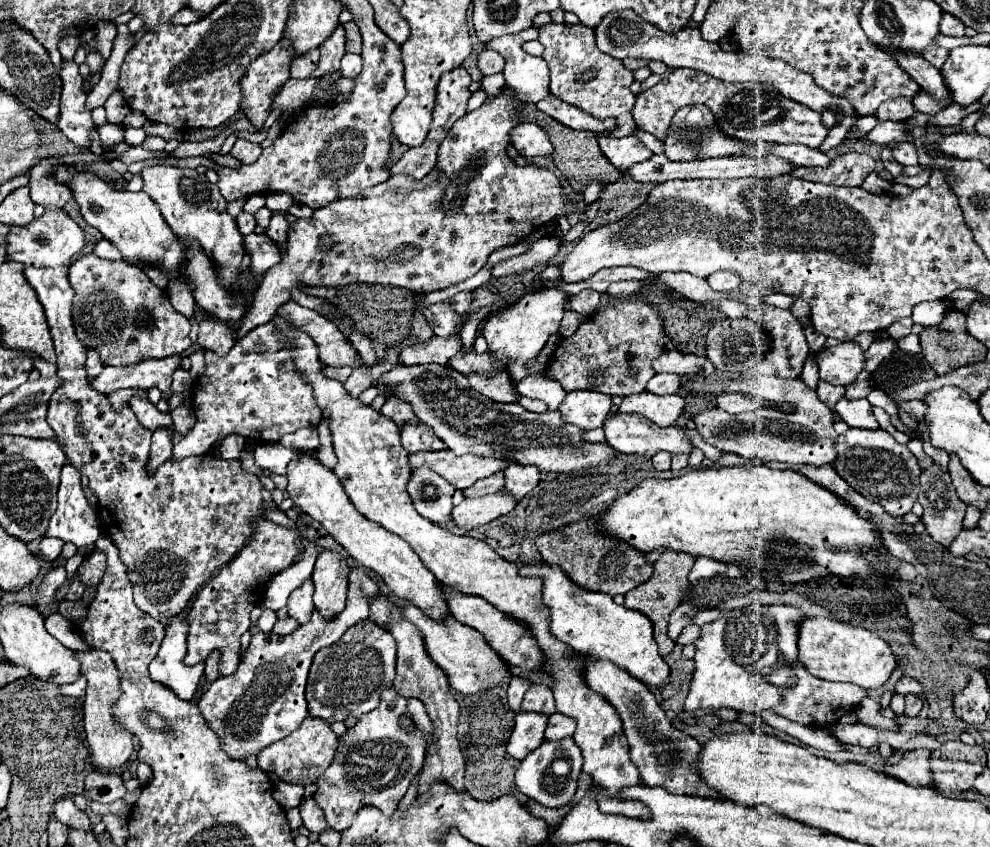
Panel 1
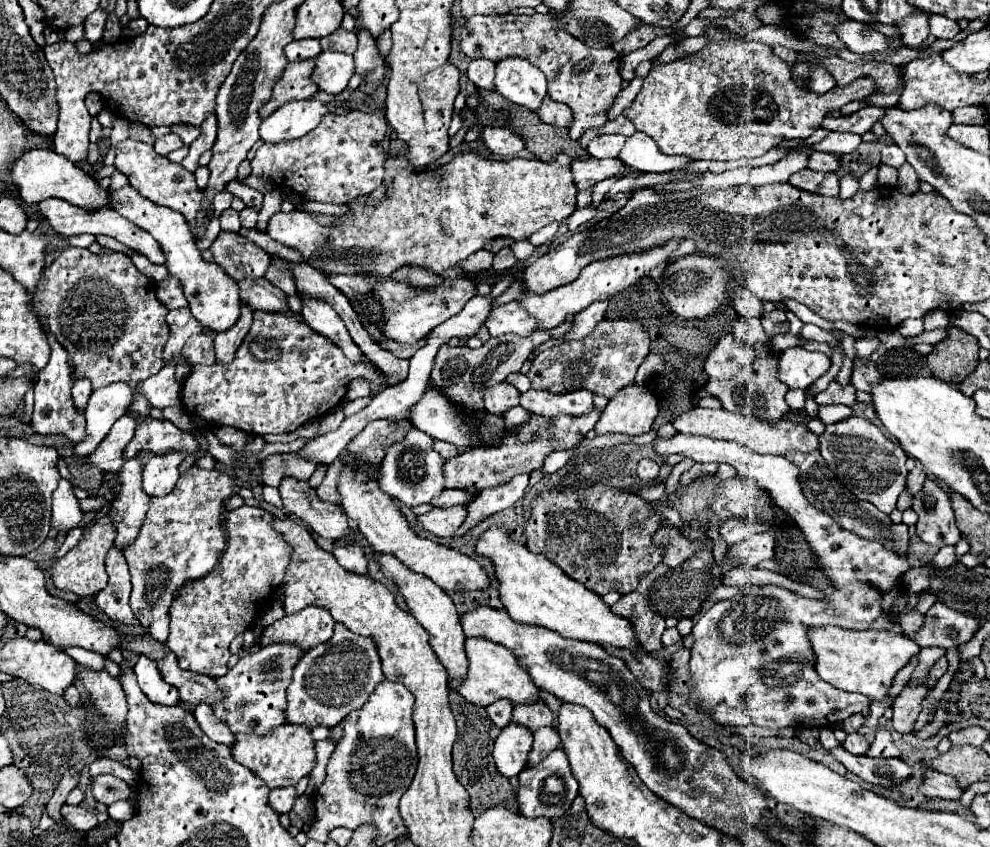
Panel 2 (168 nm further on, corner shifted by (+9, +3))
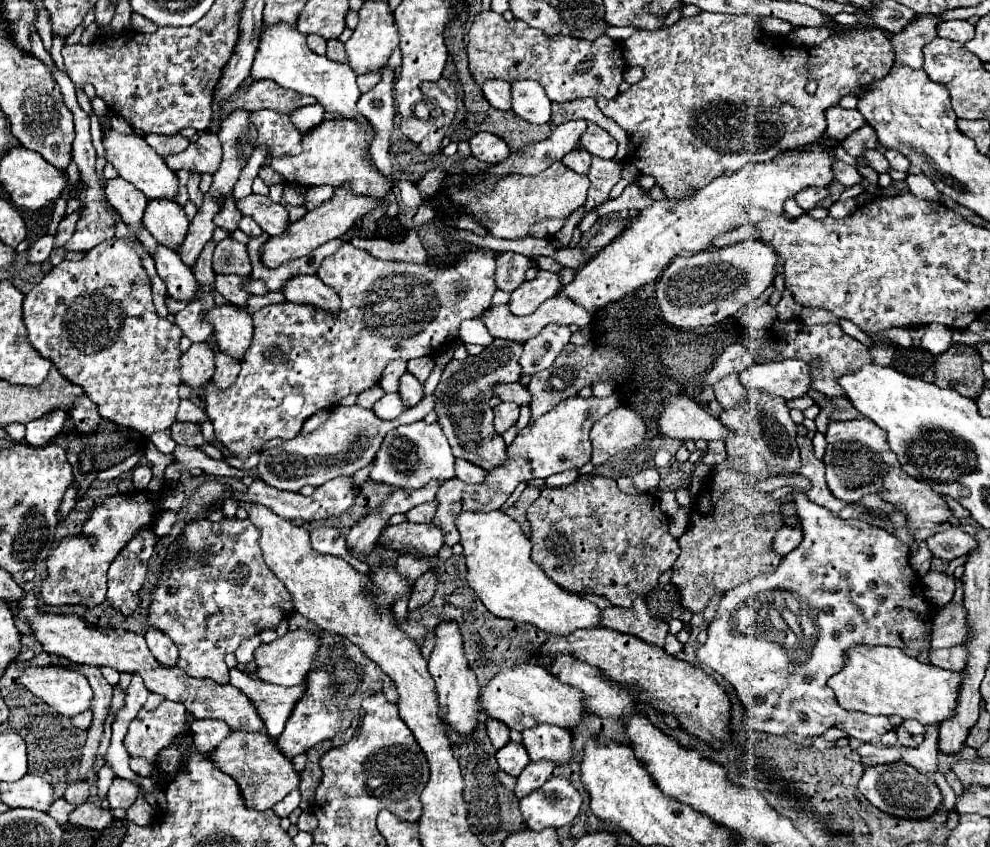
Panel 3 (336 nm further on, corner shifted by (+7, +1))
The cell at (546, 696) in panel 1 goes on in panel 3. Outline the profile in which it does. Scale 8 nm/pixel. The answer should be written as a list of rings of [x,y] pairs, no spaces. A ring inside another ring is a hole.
[[[540,723],[538,727],[522,731],[522,737],[532,761],[548,759],[554,765],[566,765],[572,761],[572,735],[566,729]]]

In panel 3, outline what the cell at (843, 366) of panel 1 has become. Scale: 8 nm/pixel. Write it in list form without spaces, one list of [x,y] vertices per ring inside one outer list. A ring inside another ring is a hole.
[[[784,359],[776,363],[756,363],[740,375],[746,389],[764,391],[784,399],[796,399],[810,389],[810,369],[800,359]]]

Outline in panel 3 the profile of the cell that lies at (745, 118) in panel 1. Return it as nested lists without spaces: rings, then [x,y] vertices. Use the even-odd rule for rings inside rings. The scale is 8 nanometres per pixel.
[[[702,11],[696,17],[682,17],[680,21],[676,21],[670,27],[662,27],[658,31],[636,31],[632,37],[628,37],[624,41],[624,59],[628,65],[638,65],[644,69],[644,79],[630,85],[628,91],[618,93],[616,99],[600,99],[598,107],[600,111],[616,121],[626,133],[628,133],[628,149],[626,149],[626,157],[622,161],[622,165],[634,165],[638,169],[640,175],[650,175],[654,177],[654,183],[658,187],[662,187],[664,195],[668,199],[684,199],[694,195],[696,191],[700,191],[700,187],[706,187],[712,179],[716,179],[718,175],[726,173],[726,171],[736,171],[740,167],[744,167],[746,163],[760,163],[760,161],[770,161],[776,155],[802,147],[802,145],[810,145],[816,139],[820,139],[826,131],[826,119],[824,119],[824,111],[830,105],[836,105],[840,101],[840,97],[844,95],[860,95],[860,85],[868,85],[872,81],[882,79],[884,73],[888,73],[888,69],[892,67],[894,59],[892,59],[892,45],[888,43],[888,33],[880,27],[858,27],[858,29],[844,29],[840,33],[832,33],[826,41],[818,43],[818,45],[810,45],[810,47],[794,47],[790,41],[786,39],[776,39],[776,37],[764,37],[768,33],[762,31],[760,27],[760,19],[758,17],[750,17],[750,15],[724,15],[724,13],[708,13]],[[808,81],[816,81],[818,83],[818,91],[814,95],[806,93],[806,83]]]

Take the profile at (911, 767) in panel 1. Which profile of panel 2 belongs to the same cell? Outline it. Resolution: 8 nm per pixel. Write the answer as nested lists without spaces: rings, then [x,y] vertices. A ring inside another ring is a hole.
[[[924,771],[924,779],[922,783],[918,785],[920,793],[928,799],[960,799],[962,797],[962,789],[958,787],[956,779],[954,777],[948,777],[944,773],[938,773],[938,771]]]

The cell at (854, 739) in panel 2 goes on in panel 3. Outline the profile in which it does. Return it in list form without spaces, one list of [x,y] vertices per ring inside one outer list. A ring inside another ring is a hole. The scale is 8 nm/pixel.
[[[862,745],[858,749],[860,757],[862,757],[862,763],[866,767],[874,767],[874,765],[886,765],[886,763],[894,763],[894,761],[900,761],[902,759],[902,753],[900,749],[896,747],[880,747],[880,745]]]

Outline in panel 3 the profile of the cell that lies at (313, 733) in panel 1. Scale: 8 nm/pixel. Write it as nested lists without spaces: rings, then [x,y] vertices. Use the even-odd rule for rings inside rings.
[[[236,731],[236,733],[228,735],[228,739],[224,739],[224,743],[220,743],[212,751],[210,757],[220,771],[230,775],[238,783],[246,805],[256,811],[270,809],[272,805],[276,805],[280,799],[284,799],[290,791],[298,789],[298,785],[300,785],[300,775],[294,771],[292,761],[288,761],[276,749],[274,741],[264,733]]]

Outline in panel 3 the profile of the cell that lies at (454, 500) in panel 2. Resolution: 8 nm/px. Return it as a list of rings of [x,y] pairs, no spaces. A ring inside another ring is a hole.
[[[436,501],[422,503],[406,513],[406,521],[408,523],[430,523],[434,517],[434,511],[436,511]]]

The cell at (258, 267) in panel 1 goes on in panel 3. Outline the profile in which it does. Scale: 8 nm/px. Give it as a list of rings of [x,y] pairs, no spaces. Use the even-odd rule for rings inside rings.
[[[226,237],[216,245],[214,251],[214,273],[230,275],[236,273],[240,277],[248,277],[252,273],[246,245],[234,241],[232,237]]]

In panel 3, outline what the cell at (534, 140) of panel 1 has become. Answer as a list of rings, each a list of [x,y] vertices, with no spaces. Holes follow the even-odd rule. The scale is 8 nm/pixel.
[[[476,133],[470,139],[470,151],[472,157],[484,163],[500,163],[510,155],[508,145],[498,135],[492,133]]]

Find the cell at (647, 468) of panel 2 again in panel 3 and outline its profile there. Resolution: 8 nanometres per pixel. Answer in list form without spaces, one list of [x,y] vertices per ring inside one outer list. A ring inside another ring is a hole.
[[[644,469],[638,475],[634,475],[634,487],[638,491],[652,491],[652,489],[656,489],[658,481],[660,481],[660,475],[658,475],[656,469]]]

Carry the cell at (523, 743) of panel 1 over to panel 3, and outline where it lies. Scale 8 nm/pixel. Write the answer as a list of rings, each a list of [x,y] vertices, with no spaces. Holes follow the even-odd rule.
[[[510,741],[500,751],[496,751],[496,761],[500,763],[502,771],[506,771],[508,775],[518,777],[524,771],[524,767],[530,763],[530,757],[520,743]]]

